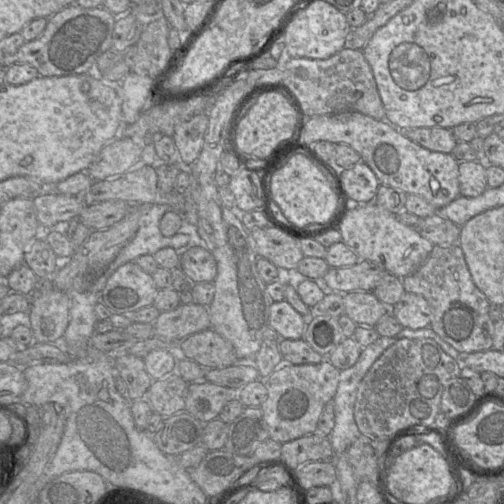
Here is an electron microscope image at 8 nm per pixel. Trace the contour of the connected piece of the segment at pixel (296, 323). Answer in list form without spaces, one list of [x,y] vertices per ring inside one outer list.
[[[284,299],[271,304],[269,326],[282,339],[302,339],[306,327],[306,318]]]

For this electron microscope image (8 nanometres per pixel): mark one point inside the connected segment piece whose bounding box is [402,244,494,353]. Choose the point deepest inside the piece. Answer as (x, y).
(460, 311)

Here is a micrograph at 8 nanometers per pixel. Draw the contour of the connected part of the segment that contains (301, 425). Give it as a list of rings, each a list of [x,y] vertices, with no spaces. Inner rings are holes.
[[[327,359],[317,364],[283,363],[266,379],[267,396],[260,405],[268,437],[279,443],[312,434],[326,403],[331,401],[339,383],[340,371]]]

